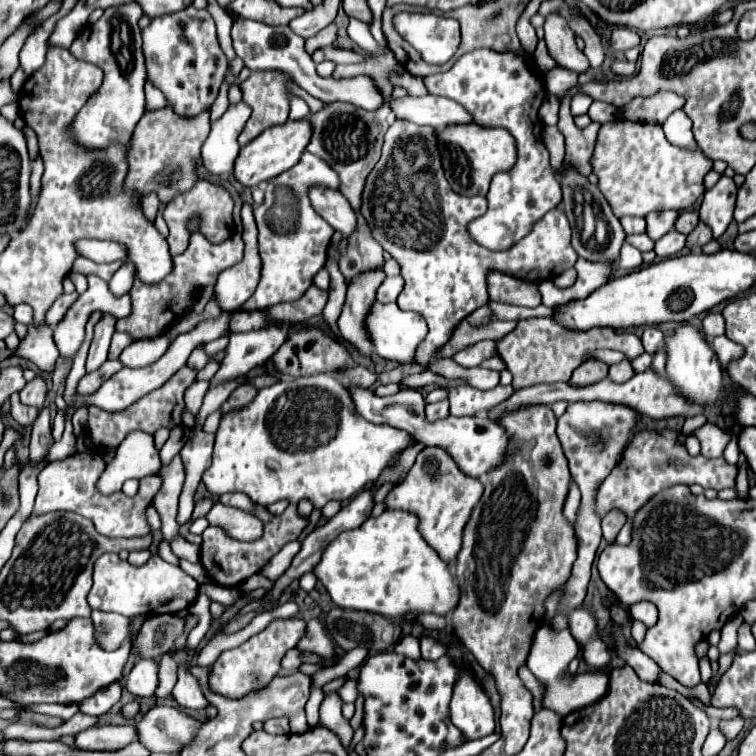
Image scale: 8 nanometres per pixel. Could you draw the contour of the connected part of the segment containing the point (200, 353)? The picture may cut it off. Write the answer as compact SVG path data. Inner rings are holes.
M198 345L198 347L190 353L188 367L192 367L192 369L202 369L206 363L208 363L208 355L206 355L206 351L204 351L204 345Z

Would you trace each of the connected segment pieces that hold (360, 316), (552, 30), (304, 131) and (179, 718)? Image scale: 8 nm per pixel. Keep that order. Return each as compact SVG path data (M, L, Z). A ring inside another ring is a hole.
M364 271L362 275L350 279L346 301L338 317L340 335L356 345L364 355L372 353L372 343L364 329L364 317L368 315L370 305L376 301L376 289L384 281L384 277L384 271Z
M550 13L546 17L544 23L544 31L546 31L546 45L550 55L558 61L558 65L572 69L576 73L584 73L588 69L588 59L586 55L576 47L576 35L574 31L568 27L568 21L558 15L558 13Z
M308 119L286 121L284 125L274 125L274 127L266 129L262 135L258 135L254 141L250 141L248 145L244 145L240 149L240 155L234 163L236 179L244 187L256 187L262 181L274 179L276 175L288 171L290 167L294 167L300 161L302 153L306 151L306 145L310 143L310 135L312 135L312 127L310 127Z
M154 705L136 721L134 727L138 731L138 741L150 751L178 753L196 737L200 725L200 721L176 707Z

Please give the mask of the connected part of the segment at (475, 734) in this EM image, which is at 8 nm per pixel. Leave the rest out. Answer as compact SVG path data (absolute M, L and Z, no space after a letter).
M462 675L462 679L454 683L452 723L470 741L494 733L494 709L474 675Z

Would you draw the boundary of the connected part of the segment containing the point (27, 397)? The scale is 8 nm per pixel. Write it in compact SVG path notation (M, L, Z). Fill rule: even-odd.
M36 375L36 379L32 379L30 383L26 383L26 387L20 391L20 399L26 405L34 405L38 409L44 407L44 399L46 399L48 387L42 375Z

